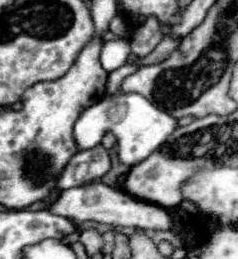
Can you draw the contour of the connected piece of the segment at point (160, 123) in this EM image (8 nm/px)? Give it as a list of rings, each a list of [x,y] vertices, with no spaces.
[[[118,93],[112,97],[104,97],[102,101],[90,105],[84,109],[74,125],[74,141],[80,151],[92,149],[102,141],[102,135],[106,131],[112,131],[118,139],[116,149],[120,163],[132,167],[140,161],[144,161],[150,153],[154,153],[178,127],[178,119],[174,119],[170,113],[154,107],[146,97],[136,93]]]

